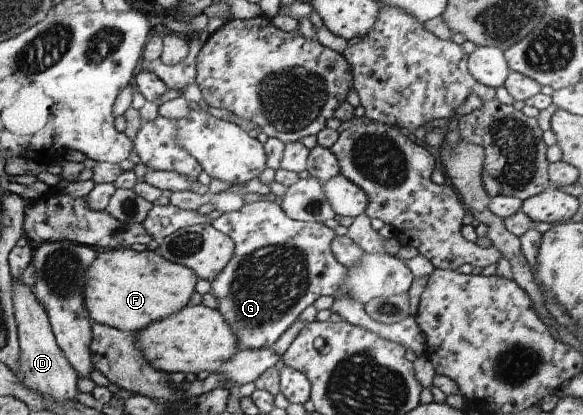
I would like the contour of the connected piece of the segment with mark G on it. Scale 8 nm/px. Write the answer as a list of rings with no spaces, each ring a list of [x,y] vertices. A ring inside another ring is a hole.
[[[247,201],[236,211],[224,213],[212,221],[216,230],[227,234],[235,244],[232,258],[226,266],[210,282],[210,293],[218,300],[218,312],[225,323],[230,327],[237,341],[237,350],[246,349],[270,349],[271,346],[286,332],[296,318],[312,306],[320,296],[333,296],[334,306],[332,310],[342,316],[343,320],[366,330],[375,332],[382,338],[400,343],[407,349],[411,349],[416,357],[425,355],[425,336],[415,321],[415,317],[408,315],[404,320],[393,325],[385,325],[372,320],[362,303],[356,302],[343,292],[343,278],[347,268],[342,266],[332,254],[330,243],[336,236],[334,229],[330,229],[319,222],[297,221],[290,218],[284,209],[273,201]]]

